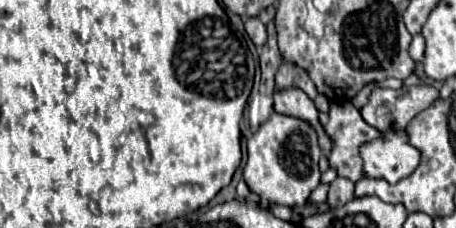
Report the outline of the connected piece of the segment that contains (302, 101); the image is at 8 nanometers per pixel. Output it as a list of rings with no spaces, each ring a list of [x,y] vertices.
[[[290,88],[290,90],[282,90],[274,94],[274,110],[278,114],[286,114],[286,116],[294,116],[300,118],[304,122],[308,122],[316,134],[318,134],[318,144],[320,150],[328,156],[332,150],[332,140],[328,138],[328,134],[324,132],[324,126],[318,120],[318,110],[312,104],[312,100],[298,88]]]

